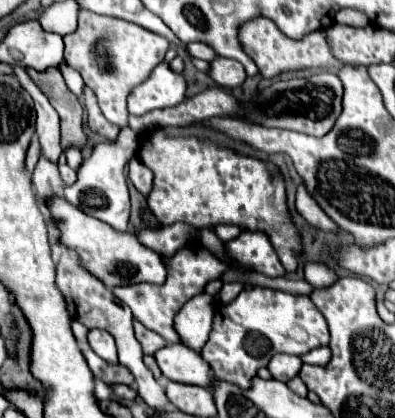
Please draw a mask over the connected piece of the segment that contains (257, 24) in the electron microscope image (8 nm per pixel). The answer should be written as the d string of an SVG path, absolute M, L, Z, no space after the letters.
M258 17L258 19L252 19L246 25L242 25L240 41L244 45L244 51L260 67L262 77L274 77L278 73L298 71L298 69L334 69L334 71L338 71L340 67L344 67L344 63L338 63L338 59L334 59L330 55L324 31L316 31L316 33L306 35L300 41L294 41L294 39L286 39L286 35L282 35L282 31L278 31L278 27L274 27L274 23L270 19Z

